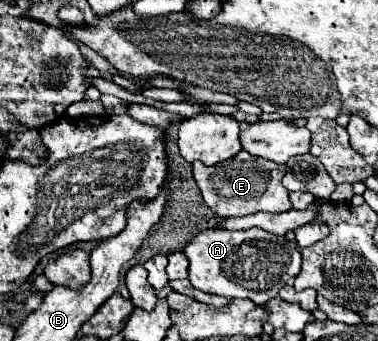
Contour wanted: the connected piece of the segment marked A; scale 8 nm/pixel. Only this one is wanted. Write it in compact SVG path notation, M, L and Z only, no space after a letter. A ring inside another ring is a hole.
M206 229L192 237L184 255L190 259L190 281L196 289L230 299L250 299L264 305L278 295L278 291L300 273L302 253L296 241L272 235L262 229L228 231Z

